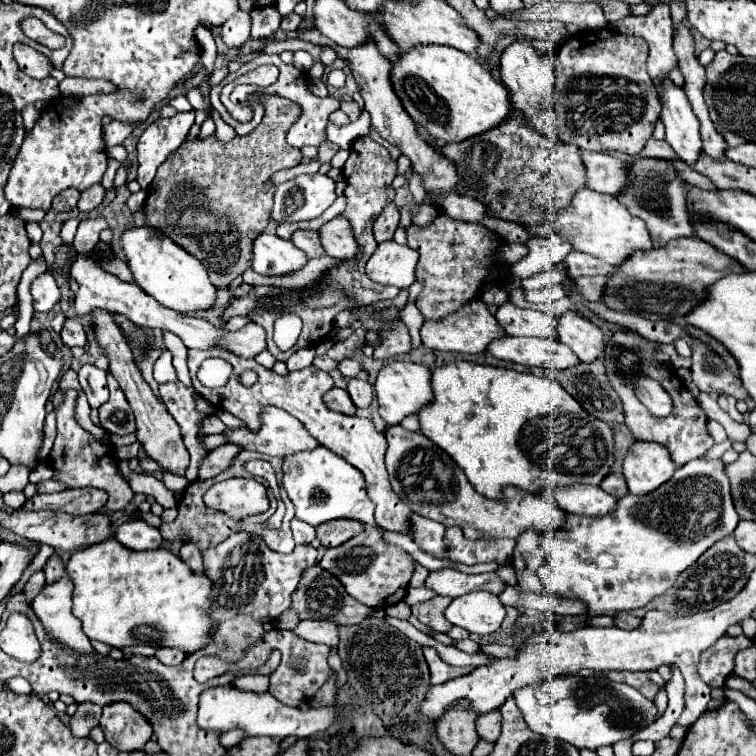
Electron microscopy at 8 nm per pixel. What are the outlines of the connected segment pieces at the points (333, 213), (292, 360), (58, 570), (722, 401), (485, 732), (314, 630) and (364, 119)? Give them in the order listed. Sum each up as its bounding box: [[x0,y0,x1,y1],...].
[[321,195,345,221],[285,347,315,371],[43,555,65,583],[719,395,745,423],[475,711,501,743],[293,621,337,647],[326,110,371,150]]

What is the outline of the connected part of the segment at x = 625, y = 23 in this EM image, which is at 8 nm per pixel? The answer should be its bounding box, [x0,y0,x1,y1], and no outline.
[613,5,677,89]

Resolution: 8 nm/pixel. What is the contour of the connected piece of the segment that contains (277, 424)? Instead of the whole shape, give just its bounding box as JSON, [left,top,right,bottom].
[225,407,319,455]

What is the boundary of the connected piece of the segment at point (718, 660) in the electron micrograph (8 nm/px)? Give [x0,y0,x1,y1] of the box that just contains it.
[697,635,751,687]

